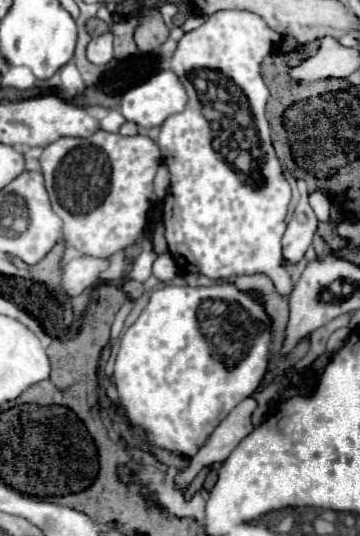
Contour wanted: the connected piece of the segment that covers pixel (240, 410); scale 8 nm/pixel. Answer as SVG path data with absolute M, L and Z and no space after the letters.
M252 398L242 400L242 404L238 404L238 408L234 408L234 412L230 412L230 416L226 416L226 420L222 420L222 424L214 430L208 444L204 444L198 450L198 454L190 458L190 466L180 470L178 484L186 486L204 466L224 462L230 456L230 452L244 440L244 436L248 436L254 430L250 422L254 410L256 402Z

